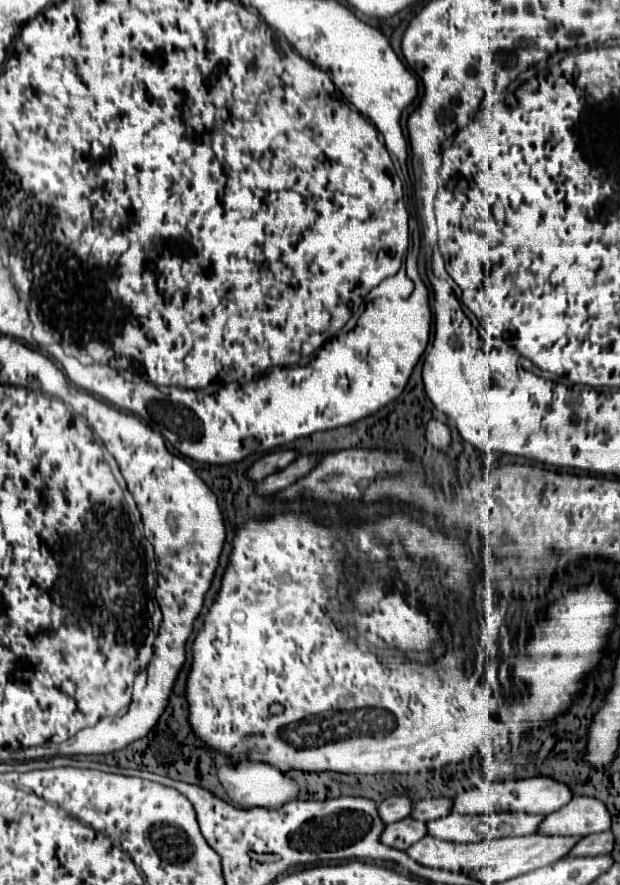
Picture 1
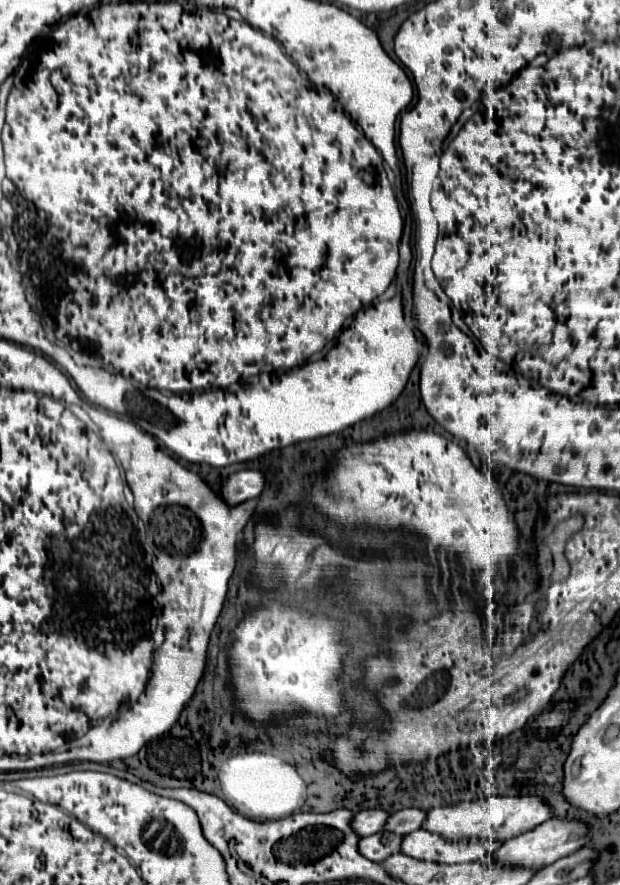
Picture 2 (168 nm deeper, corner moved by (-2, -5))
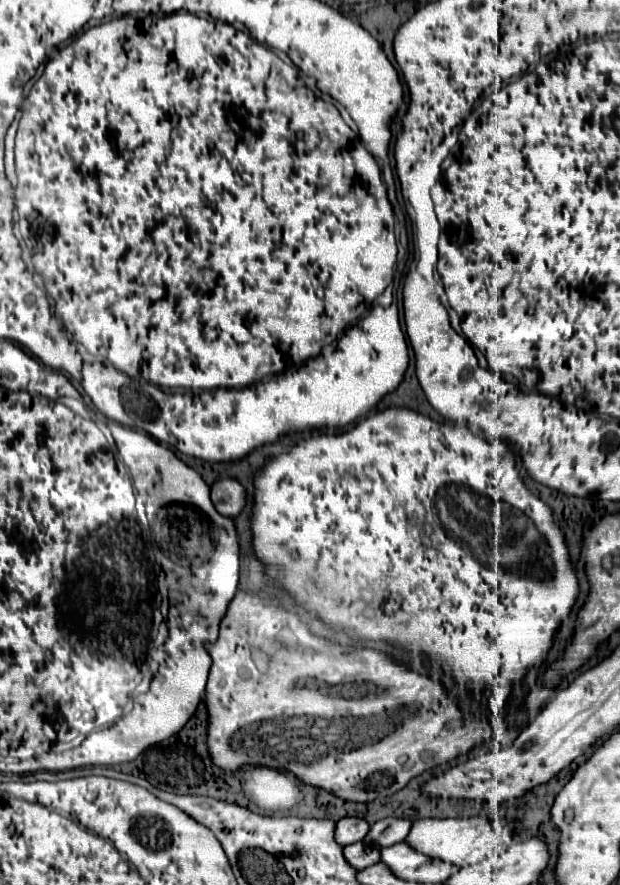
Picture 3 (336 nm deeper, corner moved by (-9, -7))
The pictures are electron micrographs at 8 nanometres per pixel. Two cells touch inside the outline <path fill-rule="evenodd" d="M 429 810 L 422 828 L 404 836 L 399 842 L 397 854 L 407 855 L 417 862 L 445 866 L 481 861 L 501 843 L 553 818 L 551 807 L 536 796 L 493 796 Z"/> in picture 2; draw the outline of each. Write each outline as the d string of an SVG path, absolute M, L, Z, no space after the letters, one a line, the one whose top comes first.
M493 796L483 800L472 802L461 802L454 805L440 807L440 809L429 809L426 812L426 818L423 819L422 828L430 834L435 834L443 837L446 842L490 842L504 843L508 839L530 831L534 827L541 825L548 819L553 818L551 807L547 802L536 796Z
M423 828L404 836L399 842L397 854L407 855L407 858L415 859L417 862L440 863L445 866L453 864L471 863L481 861L485 857L500 847L499 843L490 842L446 842L443 837L423 830Z

